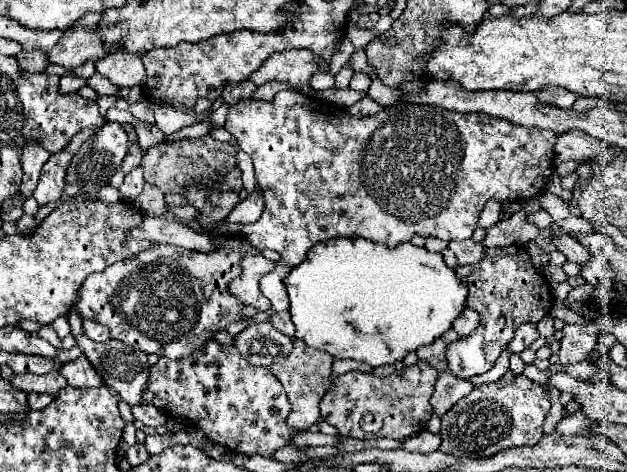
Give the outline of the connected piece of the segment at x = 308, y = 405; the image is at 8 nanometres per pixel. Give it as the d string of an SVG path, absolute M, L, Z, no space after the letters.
M294 339L292 353L286 359L270 365L272 373L280 379L280 383L288 391L288 399L292 405L288 425L292 425L294 429L308 429L312 423L316 423L320 419L320 409L318 409L320 399L326 395L328 387L332 385L332 361L334 361L332 355L312 349L300 339Z

